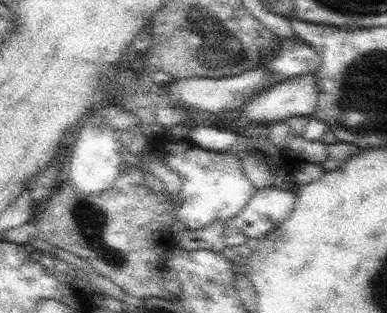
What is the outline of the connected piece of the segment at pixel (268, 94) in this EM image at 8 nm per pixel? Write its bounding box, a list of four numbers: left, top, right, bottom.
[240,73,318,124]

